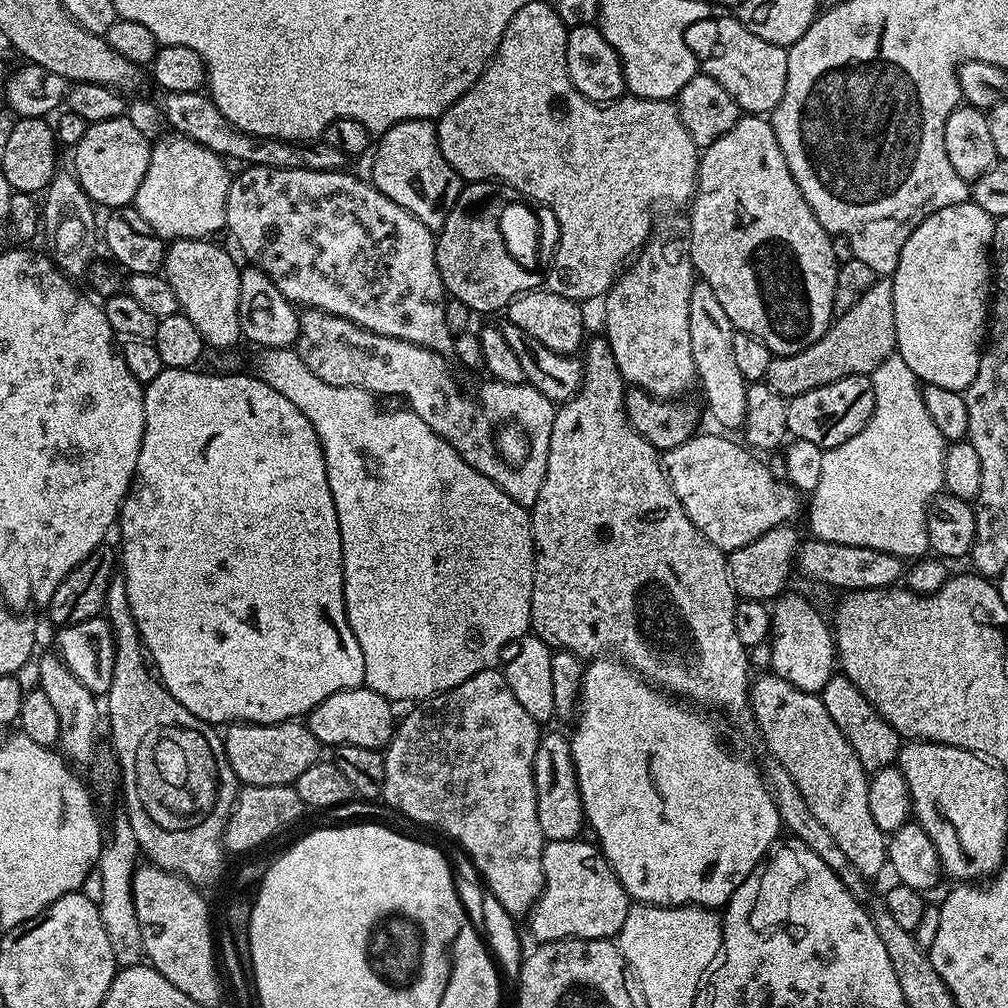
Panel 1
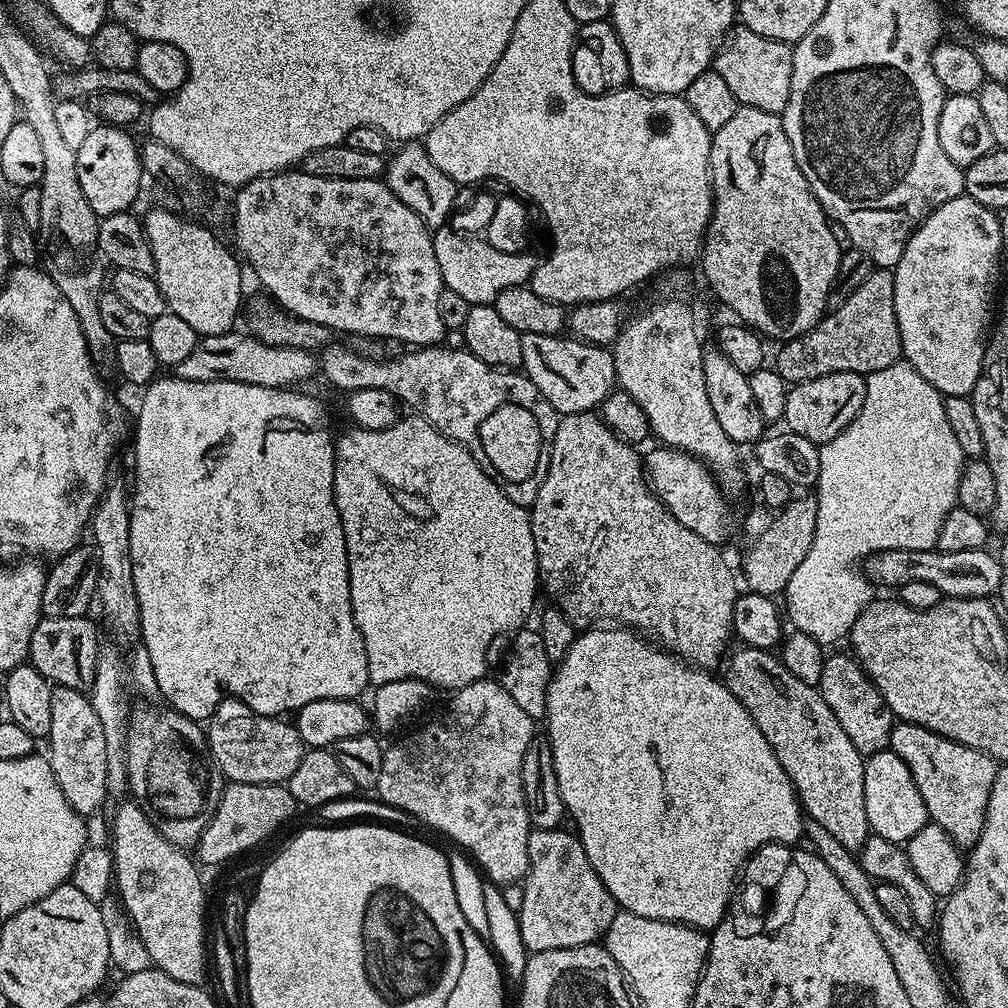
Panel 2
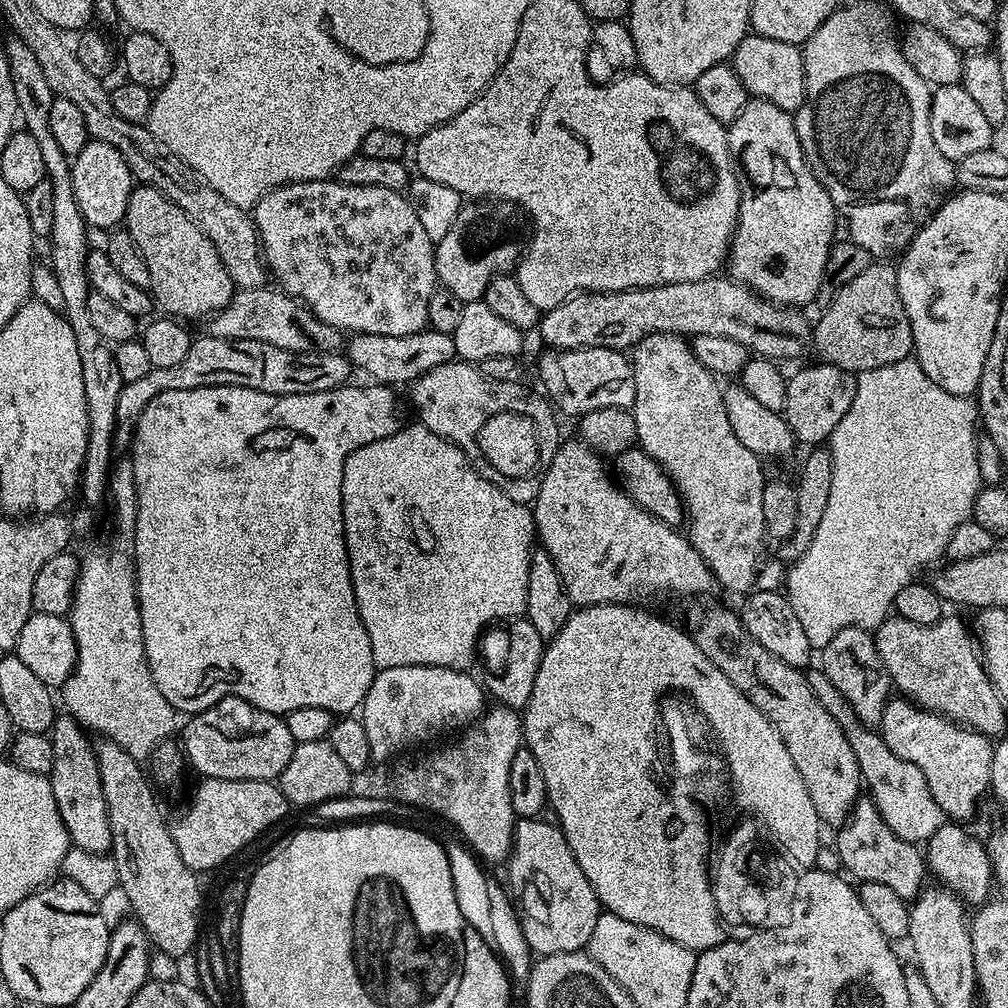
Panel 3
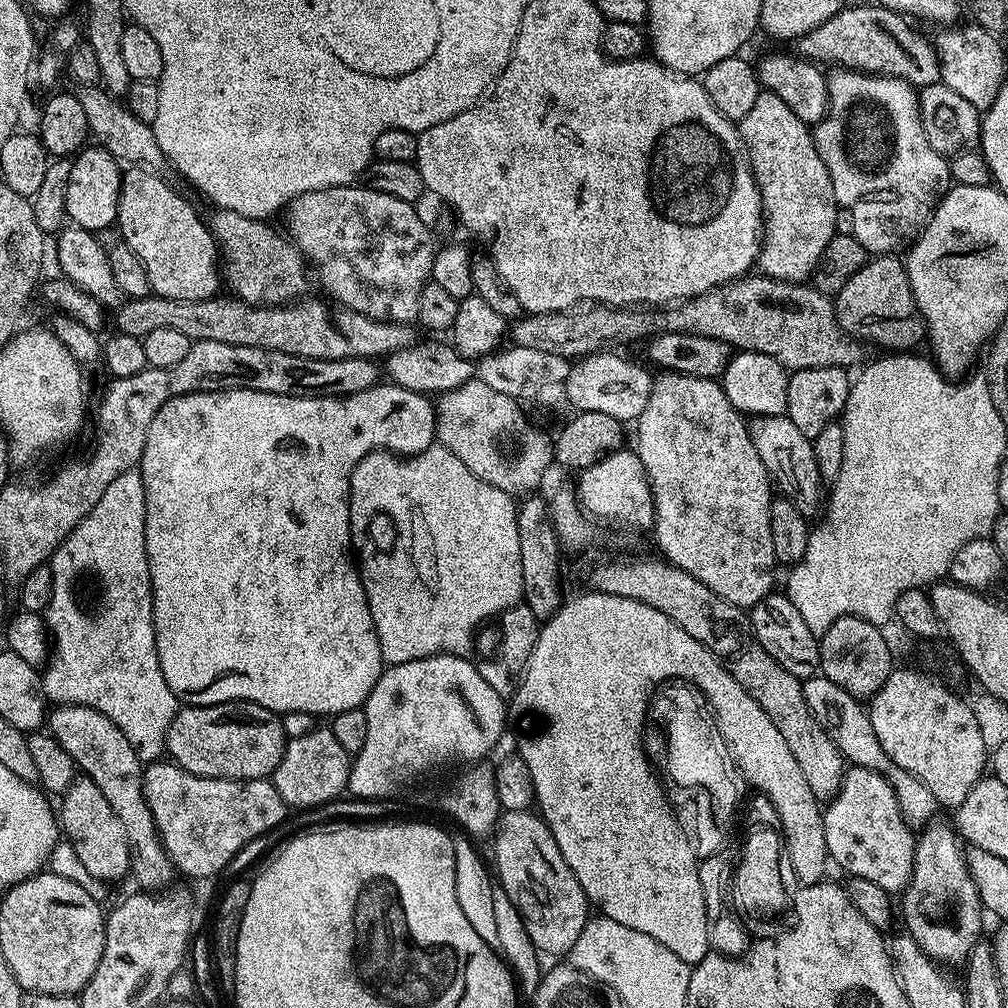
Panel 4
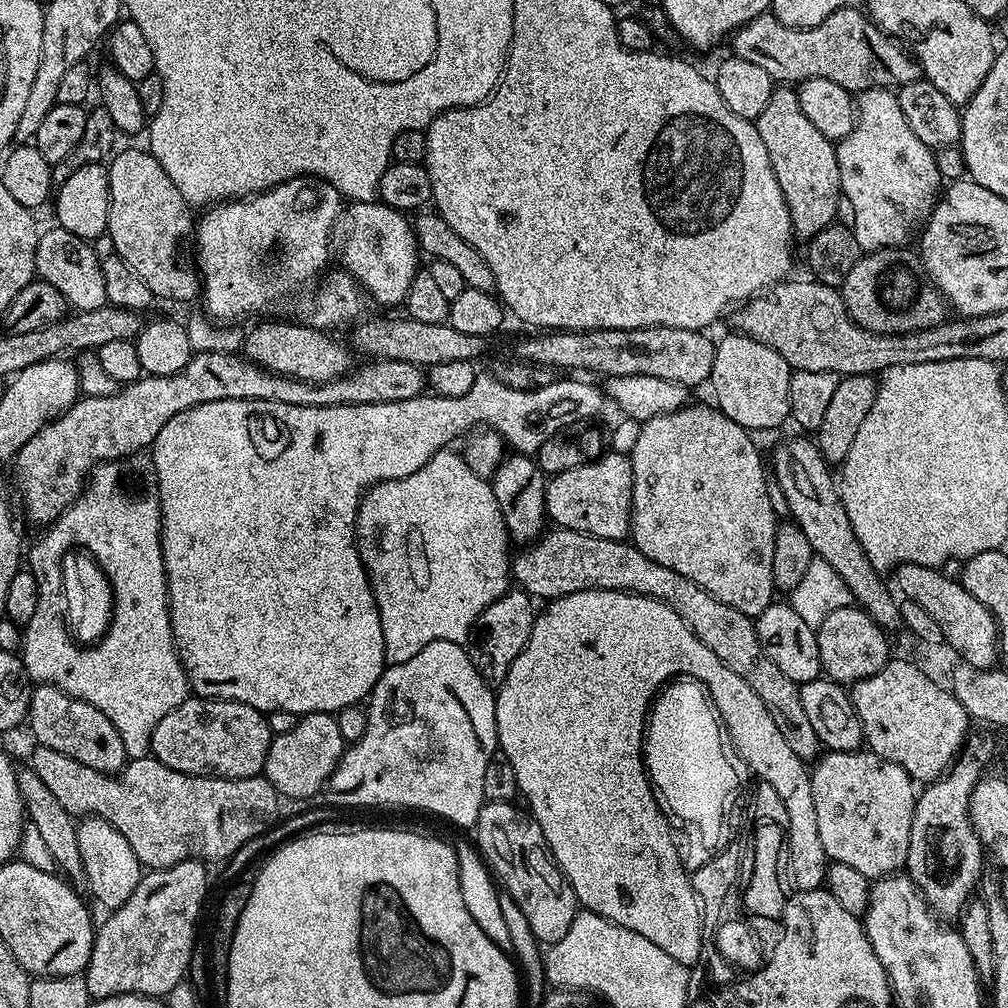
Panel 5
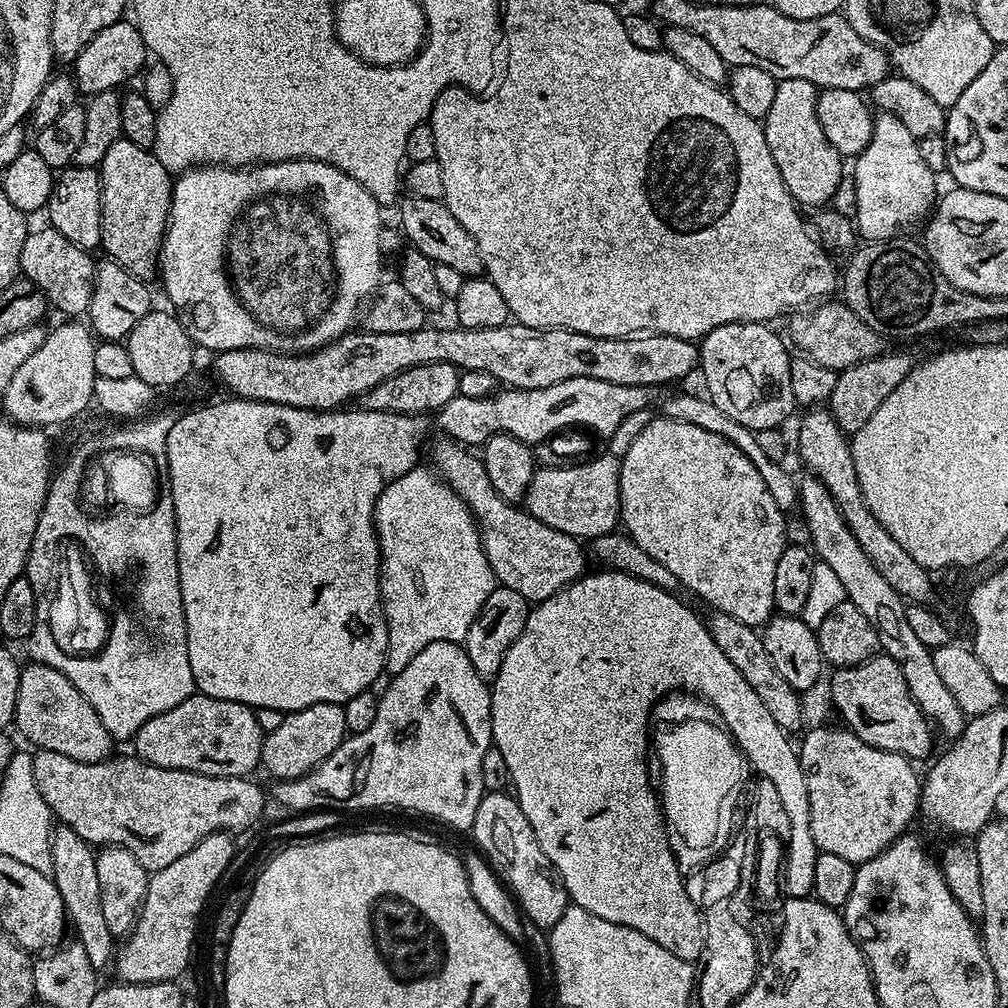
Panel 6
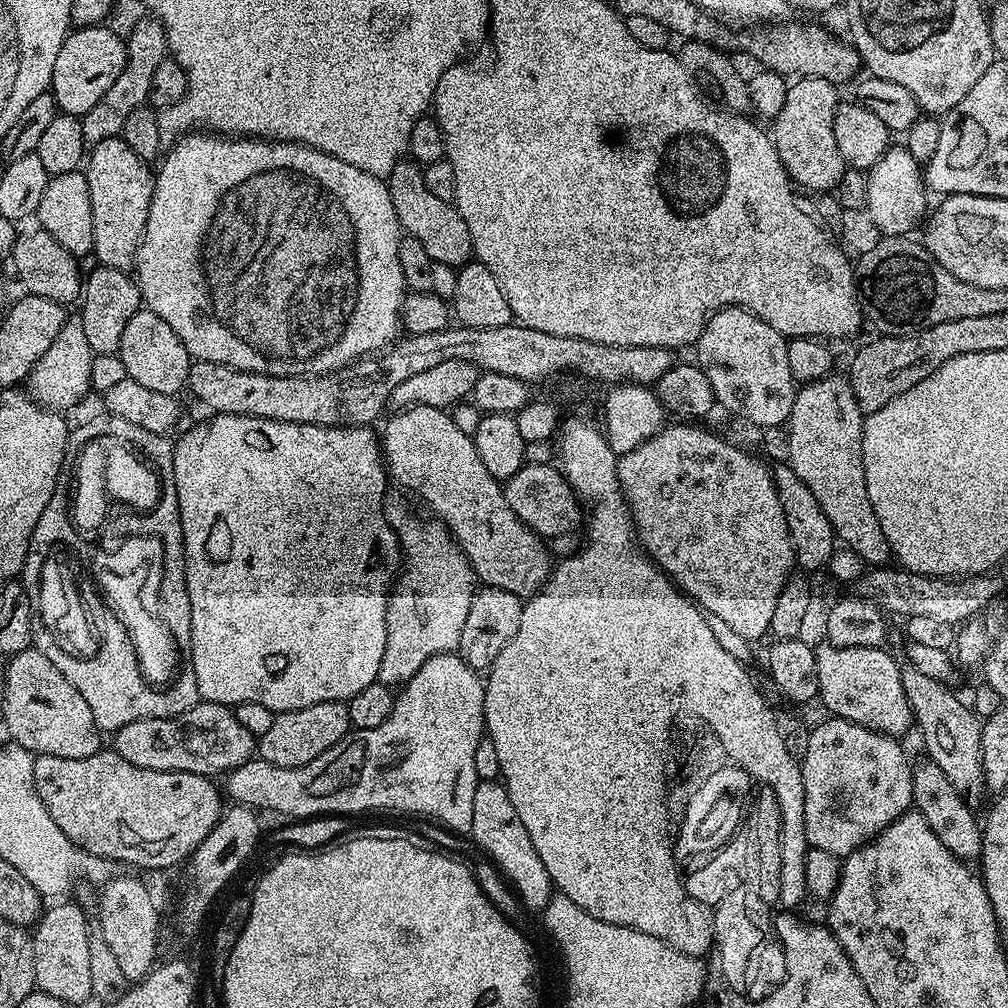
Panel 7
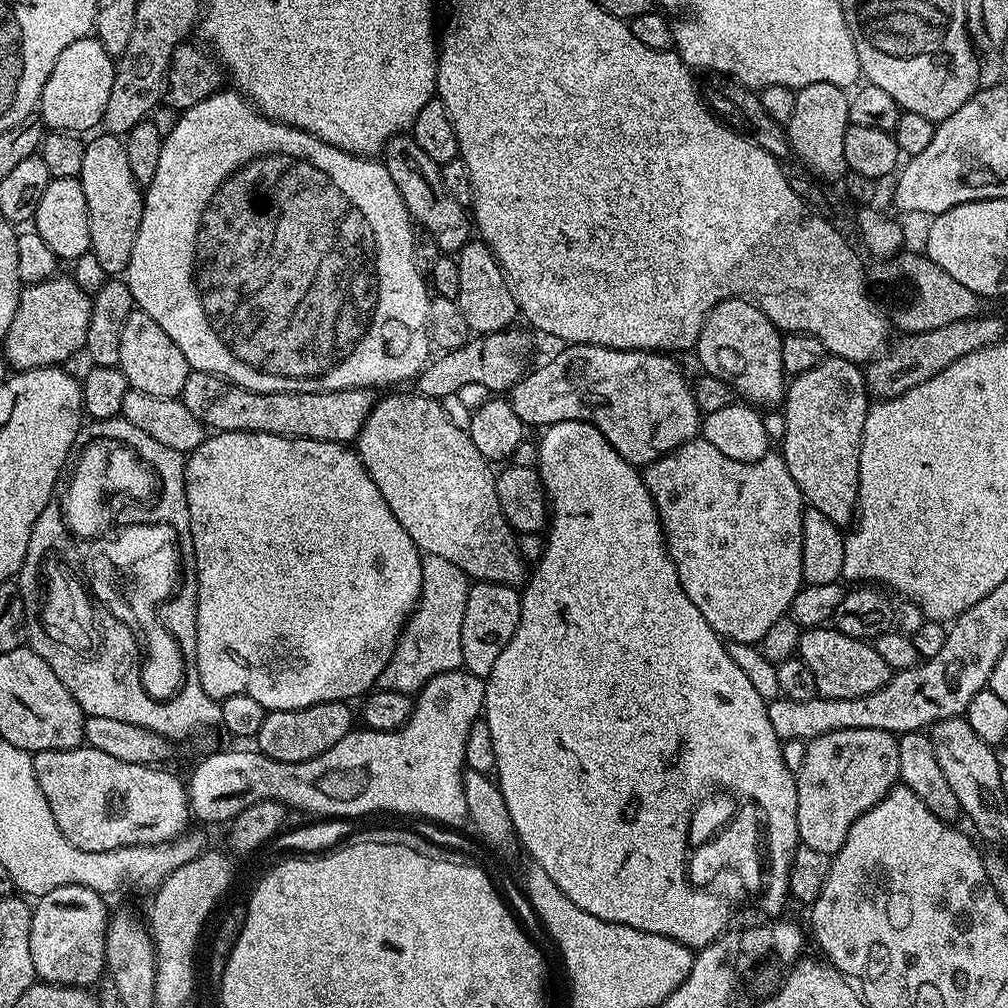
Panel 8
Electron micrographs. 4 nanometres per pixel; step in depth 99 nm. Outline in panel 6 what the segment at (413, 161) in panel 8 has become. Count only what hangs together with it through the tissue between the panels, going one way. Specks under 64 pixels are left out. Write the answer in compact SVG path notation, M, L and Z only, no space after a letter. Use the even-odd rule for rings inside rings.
M405 195L399 201L399 208L400 228L411 247L426 254L426 258L430 258L433 264L450 266L466 278L480 278L485 275L484 259L482 250L478 250L478 242L474 242L474 238L470 238L470 233L466 231L466 226L462 226L462 222L458 222L454 214L450 214L443 199L431 200Z

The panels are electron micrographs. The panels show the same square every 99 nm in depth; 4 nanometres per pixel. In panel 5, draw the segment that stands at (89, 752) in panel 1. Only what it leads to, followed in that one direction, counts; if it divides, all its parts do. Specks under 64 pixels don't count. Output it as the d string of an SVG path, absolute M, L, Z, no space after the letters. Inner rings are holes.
M85 816L77 823L78 854L82 854L84 867L83 879L88 880L88 888L92 896L104 907L104 910L120 908L130 894L134 894L134 886L138 886L142 875L142 865L138 854L122 838L122 834L110 822L97 816Z

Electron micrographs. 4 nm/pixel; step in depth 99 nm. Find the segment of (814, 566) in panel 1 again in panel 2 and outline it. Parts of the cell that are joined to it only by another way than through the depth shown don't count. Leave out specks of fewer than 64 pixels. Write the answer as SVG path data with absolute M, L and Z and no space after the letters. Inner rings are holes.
M939 547L930 550L882 550L881 552L873 552L867 560L863 561L862 571L873 585L879 587L881 584L884 588L898 590L902 586L906 586L906 582L931 582L934 586L938 586L941 594L953 600L958 598L986 600L999 593L1002 582L1002 570L997 553L988 551L987 547L978 550L950 550L949 552L941 552Z

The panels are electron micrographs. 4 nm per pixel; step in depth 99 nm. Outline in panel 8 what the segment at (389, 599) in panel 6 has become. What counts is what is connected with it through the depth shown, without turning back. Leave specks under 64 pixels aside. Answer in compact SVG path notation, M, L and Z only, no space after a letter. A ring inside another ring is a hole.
M424 556L423 562L420 597L408 623L400 631L390 662L386 662L382 674L378 674L376 688L416 694L430 678L459 669L464 663L462 617L466 615L470 577L458 570L454 562L446 562L446 558Z

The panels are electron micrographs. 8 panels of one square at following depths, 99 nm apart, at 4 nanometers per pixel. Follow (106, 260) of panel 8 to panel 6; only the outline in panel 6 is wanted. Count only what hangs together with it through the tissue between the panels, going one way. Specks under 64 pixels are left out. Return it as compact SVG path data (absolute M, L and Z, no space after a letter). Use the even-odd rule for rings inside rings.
M123 138L114 142L110 150L106 150L106 158L98 166L100 173L100 242L107 259L118 262L138 279L148 282L157 275L160 258L160 245L164 239L164 228L168 224L168 205L172 202L173 173L158 162L155 151L134 146L134 142Z

